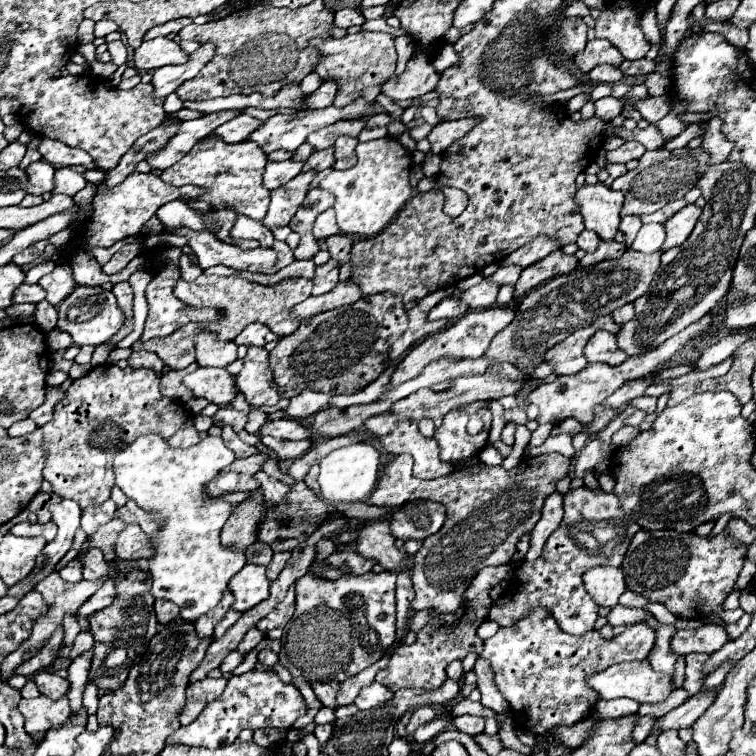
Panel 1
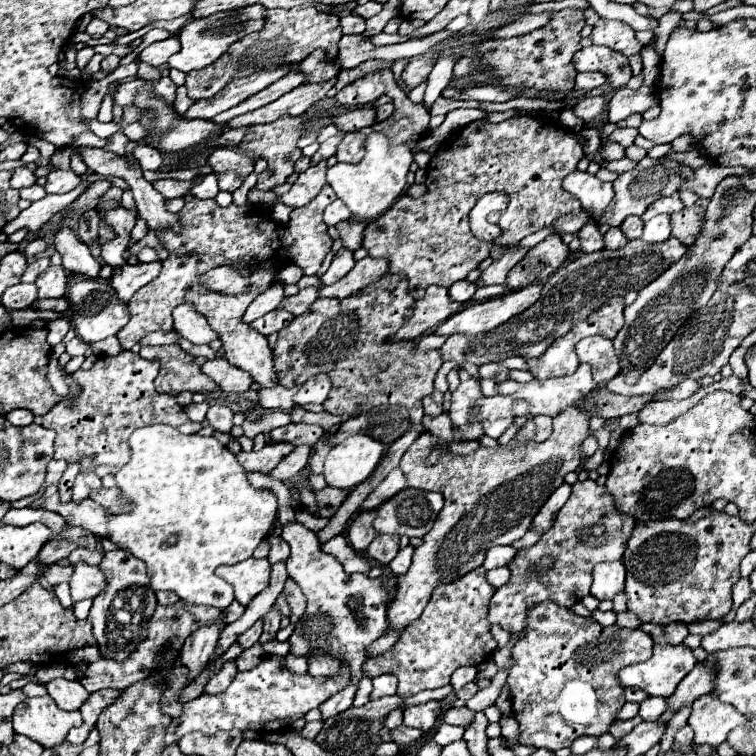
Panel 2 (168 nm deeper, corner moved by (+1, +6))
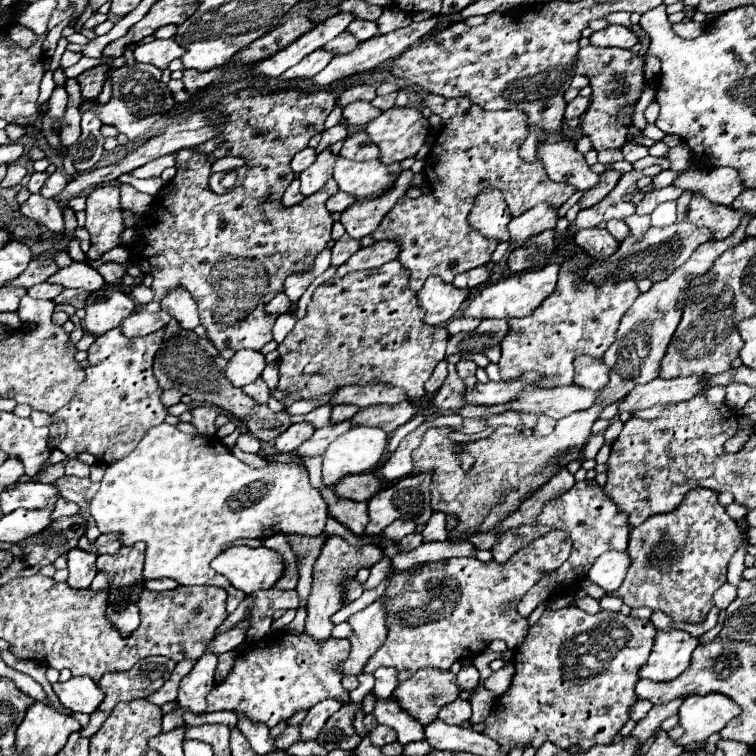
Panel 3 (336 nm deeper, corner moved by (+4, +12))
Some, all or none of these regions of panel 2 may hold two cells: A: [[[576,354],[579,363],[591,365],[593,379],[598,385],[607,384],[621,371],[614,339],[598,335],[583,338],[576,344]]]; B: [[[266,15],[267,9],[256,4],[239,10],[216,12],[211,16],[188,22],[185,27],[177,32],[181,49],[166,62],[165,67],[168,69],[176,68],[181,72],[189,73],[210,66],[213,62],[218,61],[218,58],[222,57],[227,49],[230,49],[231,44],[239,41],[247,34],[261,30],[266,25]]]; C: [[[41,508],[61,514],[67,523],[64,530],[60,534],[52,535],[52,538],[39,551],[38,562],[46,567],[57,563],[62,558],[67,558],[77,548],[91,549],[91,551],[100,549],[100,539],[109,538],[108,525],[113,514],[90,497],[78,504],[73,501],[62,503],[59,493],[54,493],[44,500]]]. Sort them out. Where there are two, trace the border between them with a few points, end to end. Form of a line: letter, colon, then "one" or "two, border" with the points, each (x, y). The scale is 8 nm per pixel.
A: one
B: one
C: two, border (67, 524), (82, 526), (99, 539)

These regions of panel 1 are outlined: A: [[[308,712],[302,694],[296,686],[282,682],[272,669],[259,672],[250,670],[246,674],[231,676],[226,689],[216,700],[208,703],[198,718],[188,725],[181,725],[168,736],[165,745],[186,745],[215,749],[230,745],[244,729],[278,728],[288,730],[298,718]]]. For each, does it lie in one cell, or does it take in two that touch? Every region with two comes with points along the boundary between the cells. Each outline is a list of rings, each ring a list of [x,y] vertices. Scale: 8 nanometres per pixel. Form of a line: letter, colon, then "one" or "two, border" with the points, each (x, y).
A: one

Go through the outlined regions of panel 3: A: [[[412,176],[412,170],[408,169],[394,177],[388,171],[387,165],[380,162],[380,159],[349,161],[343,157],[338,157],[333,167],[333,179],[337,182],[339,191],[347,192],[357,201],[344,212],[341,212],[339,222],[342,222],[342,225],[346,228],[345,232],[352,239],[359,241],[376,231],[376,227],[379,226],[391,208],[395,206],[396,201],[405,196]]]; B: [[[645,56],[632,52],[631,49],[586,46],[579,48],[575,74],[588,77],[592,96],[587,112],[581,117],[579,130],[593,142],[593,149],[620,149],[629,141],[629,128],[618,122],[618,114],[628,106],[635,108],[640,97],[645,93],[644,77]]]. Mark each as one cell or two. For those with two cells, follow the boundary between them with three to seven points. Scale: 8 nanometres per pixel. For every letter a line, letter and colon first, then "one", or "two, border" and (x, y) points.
A: two, border (394, 177), (391, 187), (382, 194), (375, 198), (357, 201)
B: one

